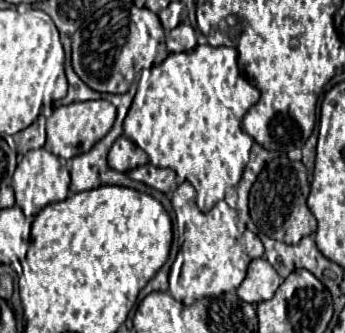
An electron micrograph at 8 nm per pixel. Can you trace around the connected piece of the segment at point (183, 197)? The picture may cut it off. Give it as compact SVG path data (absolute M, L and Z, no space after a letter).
M183 182L173 192L170 201L177 228L183 232L184 226L185 232L179 236L179 251L169 273L169 294L183 304L191 304L203 296L219 296L235 290L243 282L251 261L243 252L245 245L241 244L241 236L247 230L247 224L239 220L237 205L232 209L227 202L217 202L211 212L203 213L195 206L195 188L189 182Z

